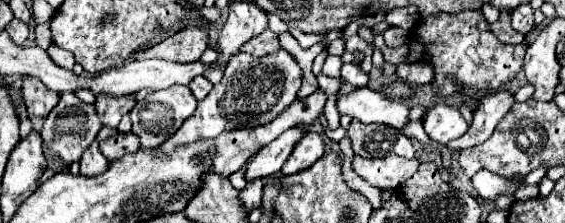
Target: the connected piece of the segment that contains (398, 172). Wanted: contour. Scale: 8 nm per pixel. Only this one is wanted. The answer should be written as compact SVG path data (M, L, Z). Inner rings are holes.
M353 156L351 168L375 188L399 188L419 168L419 160L405 160L399 156L361 158Z

